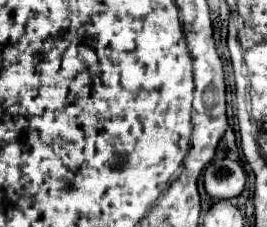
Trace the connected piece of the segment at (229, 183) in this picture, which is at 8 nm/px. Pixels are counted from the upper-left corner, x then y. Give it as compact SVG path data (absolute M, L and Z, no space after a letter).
M232 159L212 161L204 171L204 189L212 199L234 199L246 183L244 169Z

